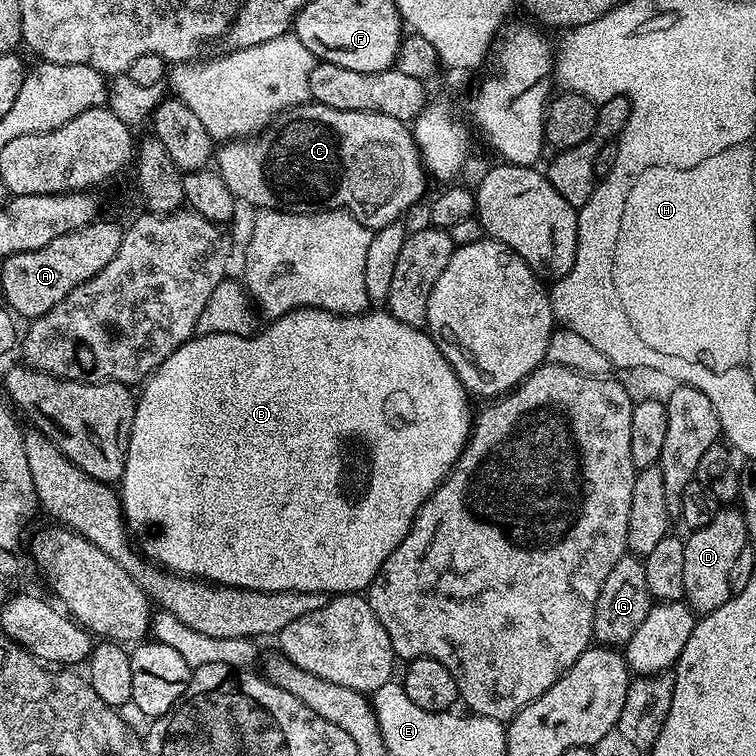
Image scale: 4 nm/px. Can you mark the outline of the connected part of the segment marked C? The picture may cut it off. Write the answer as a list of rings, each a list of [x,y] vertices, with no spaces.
[[[309,102],[307,104],[295,104],[284,112],[273,116],[262,131],[254,136],[245,136],[235,140],[221,143],[214,152],[214,168],[220,173],[220,177],[230,186],[232,193],[236,195],[237,201],[253,204],[253,209],[263,210],[269,208],[275,212],[293,212],[294,214],[310,214],[311,212],[330,212],[339,210],[349,212],[354,219],[362,222],[362,226],[371,228],[384,228],[387,224],[397,223],[407,208],[412,208],[424,196],[424,191],[430,185],[429,177],[424,170],[424,161],[420,158],[420,148],[412,136],[412,129],[405,121],[398,118],[390,118],[390,114],[381,112],[359,112],[358,110],[334,110],[334,106],[326,106]]]

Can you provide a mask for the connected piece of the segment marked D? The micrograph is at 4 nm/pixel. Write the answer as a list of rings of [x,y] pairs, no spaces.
[[[717,507],[714,518],[706,522],[706,526],[693,528],[684,540],[686,563],[682,573],[684,600],[689,608],[697,614],[707,614],[718,610],[731,596],[732,571],[736,568],[736,559],[749,547],[746,518],[739,507]]]

